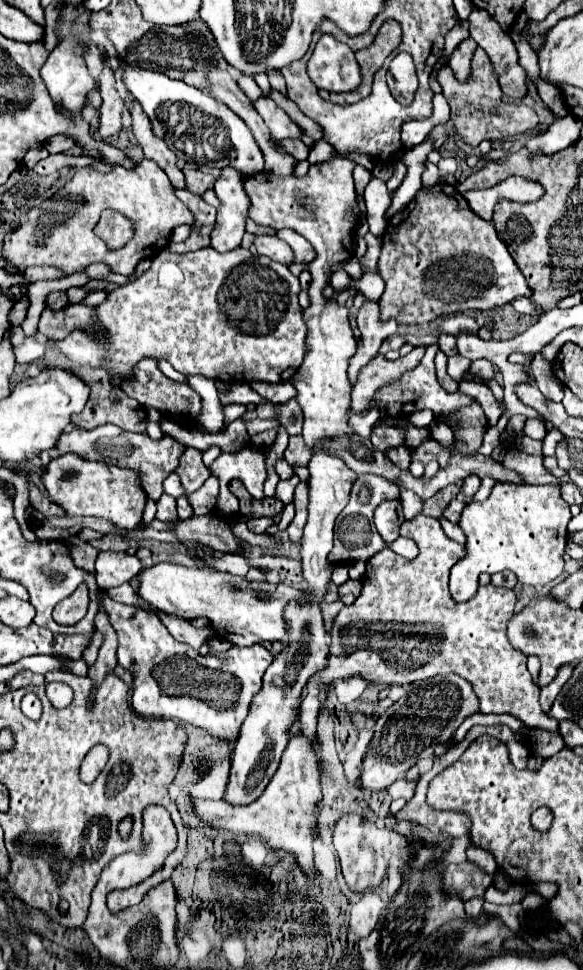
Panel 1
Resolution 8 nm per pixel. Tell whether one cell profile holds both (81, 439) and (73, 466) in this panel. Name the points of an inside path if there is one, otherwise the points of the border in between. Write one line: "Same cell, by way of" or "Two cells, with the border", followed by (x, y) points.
Two cells, with the border (60, 455), (77, 454), (82, 460), (99, 462), (111, 467), (132, 471), (135, 475), (138, 475), (139, 483), (146, 491), (147, 497)

